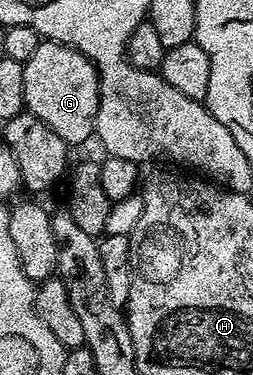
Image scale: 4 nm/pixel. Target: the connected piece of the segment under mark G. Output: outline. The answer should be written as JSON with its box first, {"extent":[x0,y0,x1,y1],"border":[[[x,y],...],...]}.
{"extent":[23,40,99,147],"border":[[[40,40],[37,51],[23,62],[25,109],[37,115],[45,127],[65,139],[68,147],[83,145],[95,137],[99,110],[99,73],[81,51],[56,41]]]}

